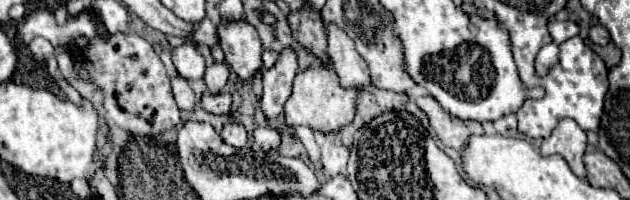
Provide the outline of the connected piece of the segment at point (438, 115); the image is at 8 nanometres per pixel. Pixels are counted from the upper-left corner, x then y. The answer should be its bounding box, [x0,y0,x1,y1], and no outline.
[414,97,484,149]

